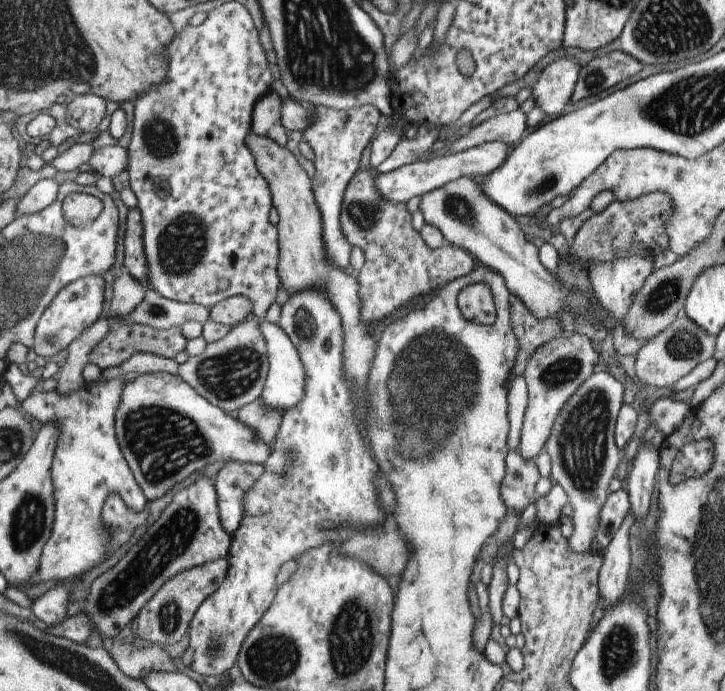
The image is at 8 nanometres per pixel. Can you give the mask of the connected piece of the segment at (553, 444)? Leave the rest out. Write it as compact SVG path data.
M601 367L596 369L563 404L544 445L550 459L549 478L559 484L571 506L572 532L567 546L575 554L586 553L595 538L599 512L608 498L610 480L616 476L621 460L614 444L614 425L625 387Z

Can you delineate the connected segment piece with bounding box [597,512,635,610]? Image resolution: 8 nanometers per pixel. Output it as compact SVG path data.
M629 512L601 555L602 564L598 571L597 588L599 598L602 597L605 603L603 610L607 610L625 596L629 562L631 562L628 533L634 522L635 518Z

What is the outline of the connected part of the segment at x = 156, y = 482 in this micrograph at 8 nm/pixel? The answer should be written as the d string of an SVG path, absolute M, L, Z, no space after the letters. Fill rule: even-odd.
M168 373L135 375L123 386L114 416L114 434L119 451L147 502L162 497L182 479L214 461L225 463L233 460L264 465L271 450L245 424L206 402L177 375Z

